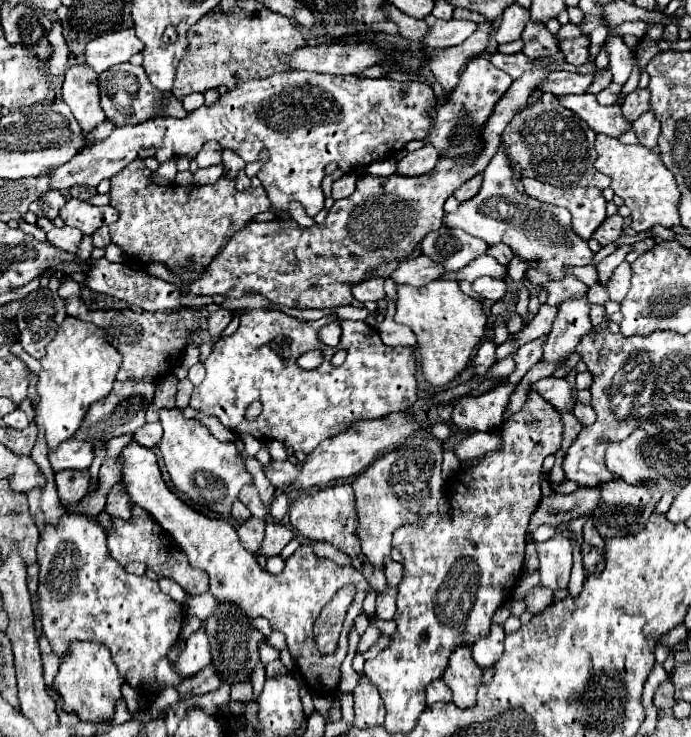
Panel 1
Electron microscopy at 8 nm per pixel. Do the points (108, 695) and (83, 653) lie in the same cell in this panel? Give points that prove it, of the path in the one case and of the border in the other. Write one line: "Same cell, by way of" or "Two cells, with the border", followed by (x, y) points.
Same cell, by way of (95, 675)

